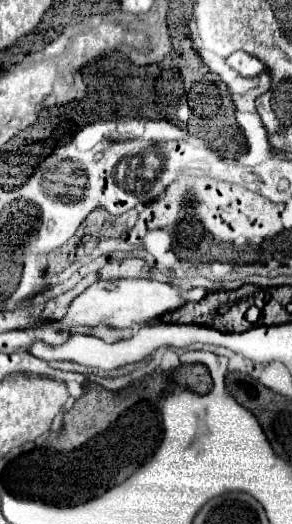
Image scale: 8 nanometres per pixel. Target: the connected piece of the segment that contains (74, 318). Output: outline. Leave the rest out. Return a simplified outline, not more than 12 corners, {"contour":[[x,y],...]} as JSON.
{"contour":[[97,280],[59,328],[145,326],[187,300],[159,280]]}

